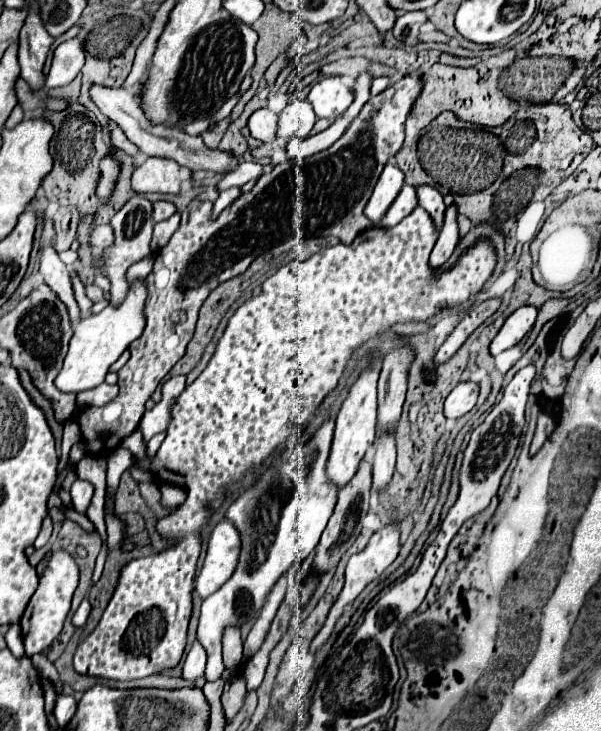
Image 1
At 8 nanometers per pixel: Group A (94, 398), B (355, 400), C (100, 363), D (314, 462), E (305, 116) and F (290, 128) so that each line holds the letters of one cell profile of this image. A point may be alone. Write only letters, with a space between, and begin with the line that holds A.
A
B
C
D
E F

